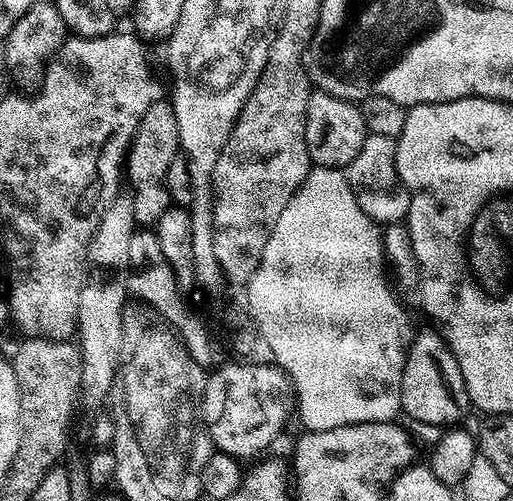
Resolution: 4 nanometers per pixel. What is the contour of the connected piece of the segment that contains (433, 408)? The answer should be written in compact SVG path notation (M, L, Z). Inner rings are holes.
M418 330L408 351L405 352L401 382L401 411L409 414L417 423L445 429L450 425L460 424L465 410L470 410L471 404L457 358L446 347L436 330L428 330Z

